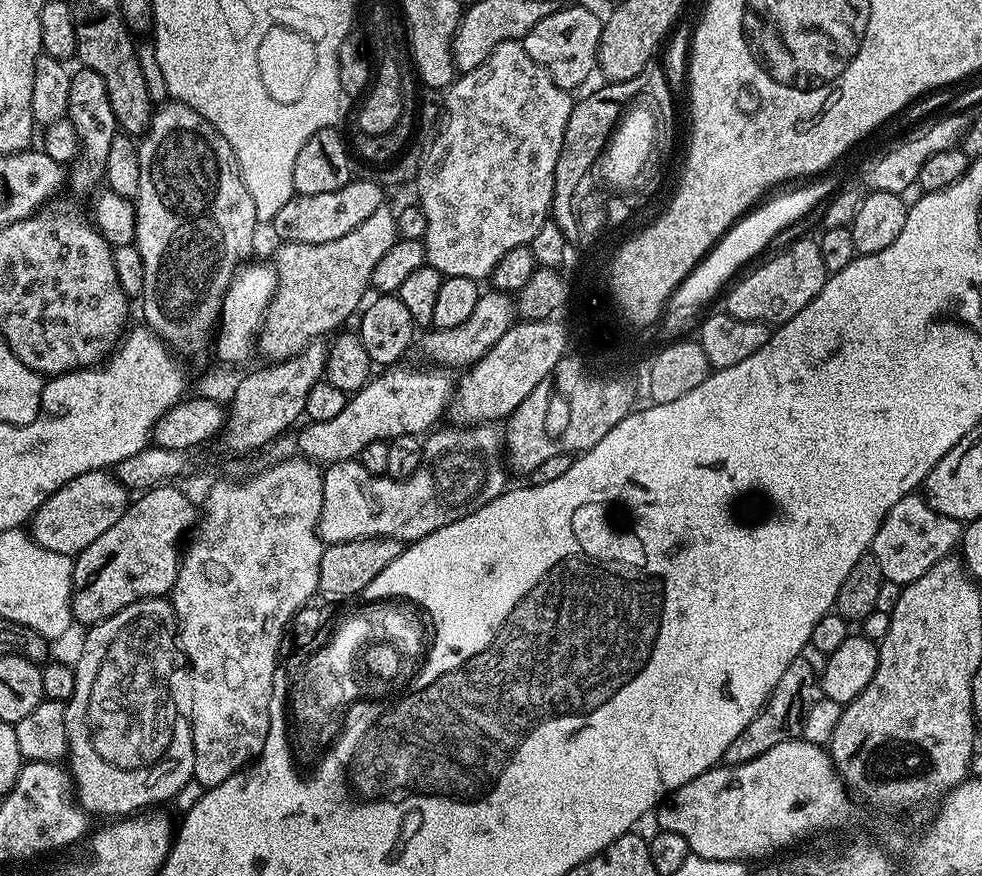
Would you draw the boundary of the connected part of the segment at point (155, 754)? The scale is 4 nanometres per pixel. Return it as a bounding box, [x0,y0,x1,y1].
[66,599,194,818]

